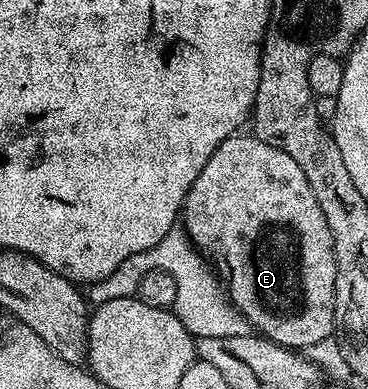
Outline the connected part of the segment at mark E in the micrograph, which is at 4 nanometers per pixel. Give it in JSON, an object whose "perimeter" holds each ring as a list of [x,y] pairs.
{"perimeter":[[[236,134],[230,136],[205,162],[205,170],[197,174],[197,182],[189,190],[187,200],[183,204],[181,213],[182,223],[185,225],[185,231],[191,241],[202,248],[207,242],[213,242],[213,246],[221,247],[219,258],[222,263],[227,263],[227,280],[225,286],[229,291],[229,299],[234,304],[236,311],[240,312],[251,324],[252,329],[258,335],[272,340],[275,344],[280,344],[283,348],[294,348],[296,350],[306,350],[314,343],[321,342],[322,339],[329,339],[333,336],[335,330],[335,287],[337,286],[337,262],[335,261],[335,251],[333,250],[333,234],[329,230],[329,222],[325,222],[325,214],[318,205],[318,200],[313,189],[309,186],[309,181],[305,178],[304,170],[297,166],[297,162],[289,156],[285,150],[277,149],[271,146],[269,142],[259,139],[254,134]]]}

